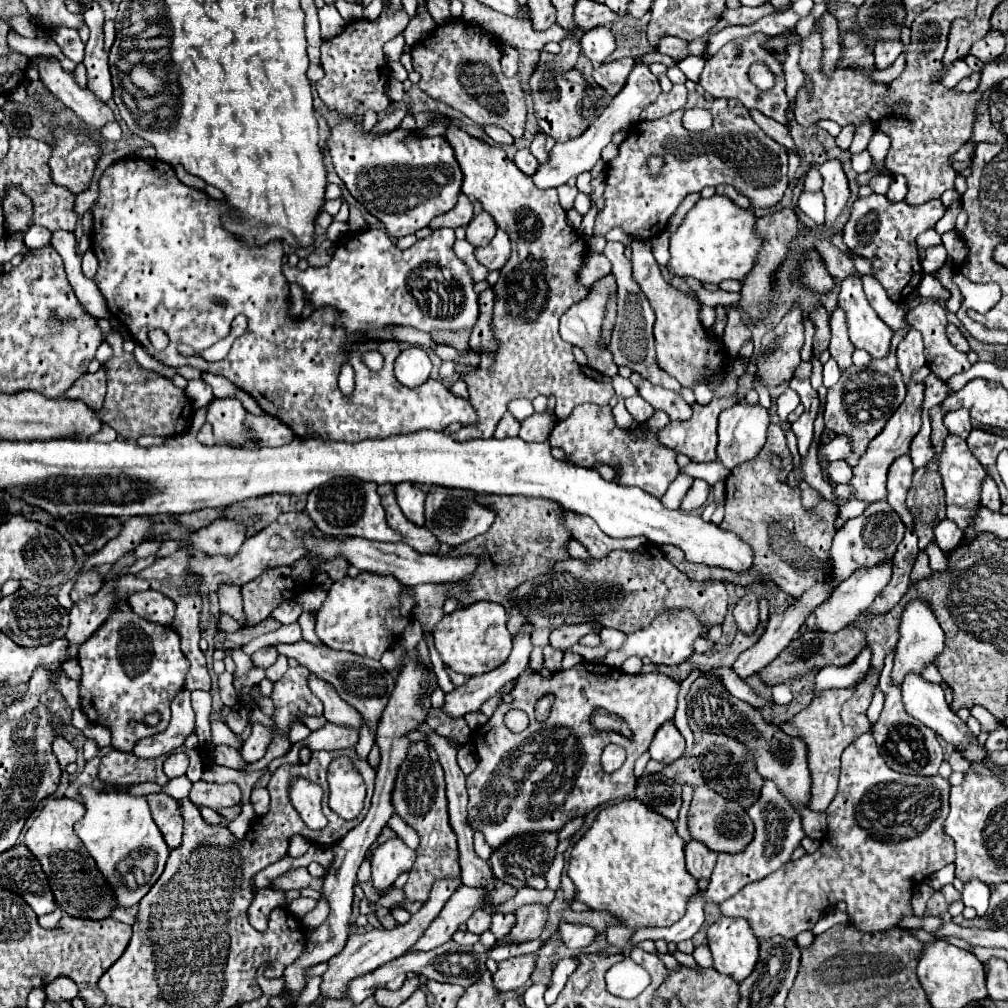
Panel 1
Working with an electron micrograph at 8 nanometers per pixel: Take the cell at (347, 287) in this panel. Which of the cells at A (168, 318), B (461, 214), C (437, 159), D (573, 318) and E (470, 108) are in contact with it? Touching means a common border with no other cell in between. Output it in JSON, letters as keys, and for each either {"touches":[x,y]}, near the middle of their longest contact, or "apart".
{"A":{"touches":[339,325]},"B":{"touches":[444,227]},"C":{"touches":[387,233]},"D":"apart","E":"apart"}

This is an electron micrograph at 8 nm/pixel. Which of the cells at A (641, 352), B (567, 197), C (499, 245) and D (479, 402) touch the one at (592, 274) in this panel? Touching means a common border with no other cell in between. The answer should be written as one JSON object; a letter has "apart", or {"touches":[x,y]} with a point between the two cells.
{"A":{"touches":[609,261]},"B":"apart","C":"apart","D":{"touches":[580,269]}}

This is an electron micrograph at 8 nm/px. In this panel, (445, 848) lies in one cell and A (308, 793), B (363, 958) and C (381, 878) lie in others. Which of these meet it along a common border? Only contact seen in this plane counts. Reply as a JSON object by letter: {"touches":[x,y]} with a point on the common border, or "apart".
{"A":"apart","B":{"touches":[438,880]},"C":{"touches":[413,861]}}

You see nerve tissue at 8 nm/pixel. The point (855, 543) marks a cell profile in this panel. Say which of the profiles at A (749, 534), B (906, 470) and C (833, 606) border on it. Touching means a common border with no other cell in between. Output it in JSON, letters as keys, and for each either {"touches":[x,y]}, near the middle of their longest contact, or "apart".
{"A":{"touches":[830,558]},"B":{"touches":[896,512]},"C":{"touches":[863,566]}}

